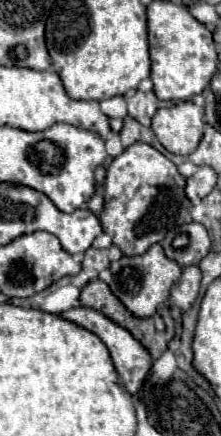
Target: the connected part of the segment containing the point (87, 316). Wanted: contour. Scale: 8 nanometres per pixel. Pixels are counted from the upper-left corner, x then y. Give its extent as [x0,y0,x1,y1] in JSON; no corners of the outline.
[60,306,152,394]

